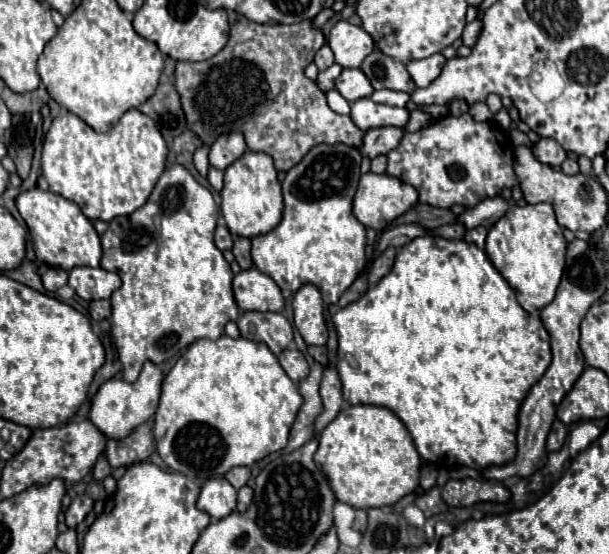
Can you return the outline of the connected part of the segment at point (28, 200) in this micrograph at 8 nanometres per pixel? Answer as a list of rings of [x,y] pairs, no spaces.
[[[34,187],[16,197],[16,207],[28,225],[38,261],[42,261],[44,265],[50,265],[50,267],[66,269],[66,271],[80,267],[80,265],[86,265],[86,267],[100,265],[100,257],[102,257],[100,237],[98,237],[96,229],[92,227],[92,221],[88,217],[84,217],[84,213],[80,211],[80,207],[76,203],[72,203],[52,191]]]

